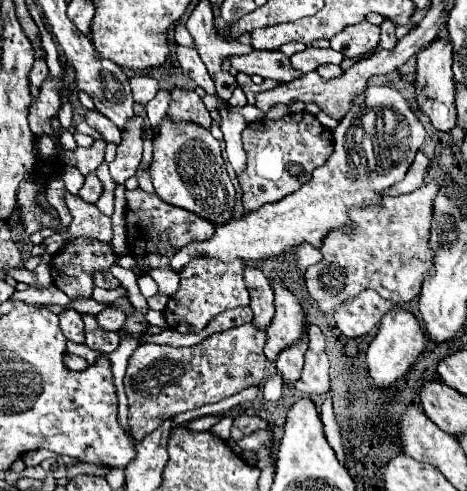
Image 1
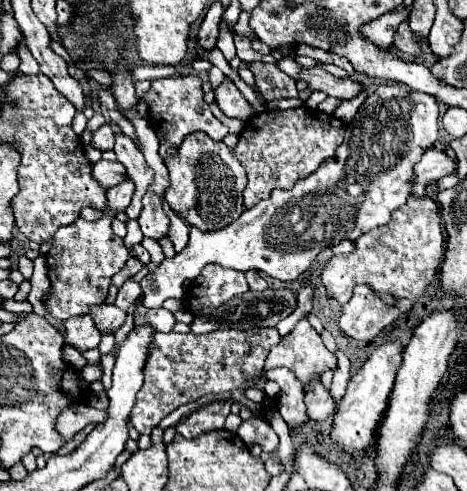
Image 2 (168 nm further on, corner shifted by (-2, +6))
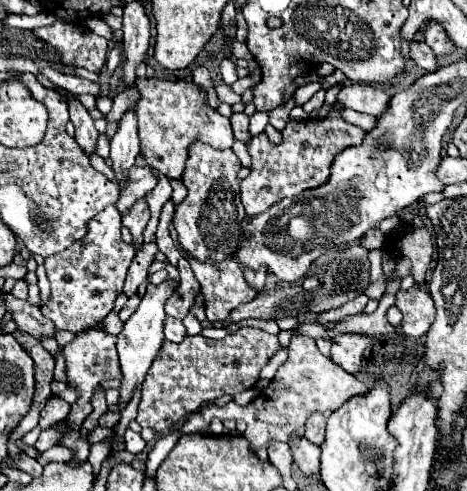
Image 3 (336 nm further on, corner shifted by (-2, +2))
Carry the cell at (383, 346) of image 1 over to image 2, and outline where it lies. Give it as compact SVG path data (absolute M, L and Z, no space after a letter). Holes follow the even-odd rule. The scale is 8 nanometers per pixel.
M392 338L390 342L378 346L364 366L350 378L346 396L342 402L336 406L336 416L334 416L334 428L332 428L332 440L338 444L340 450L352 454L352 456L362 456L364 448L370 444L374 438L374 428L378 426L378 420L382 412L386 410L388 396L392 394L394 388L394 378L396 378L396 368L402 362L402 344L398 338Z

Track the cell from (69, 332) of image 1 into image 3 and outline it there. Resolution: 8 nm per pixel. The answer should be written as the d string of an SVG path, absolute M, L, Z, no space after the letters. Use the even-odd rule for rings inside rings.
M92 328L92 330L80 332L70 344L66 344L62 348L62 352L64 352L64 360L66 360L68 386L76 388L78 400L76 400L76 404L70 406L68 418L60 422L60 424L66 426L66 432L58 440L58 446L64 446L64 448L68 448L68 450L74 452L74 458L70 460L70 464L82 464L82 462L88 460L90 442L88 442L86 436L80 434L80 428L82 428L84 420L92 414L92 396L100 388L100 384L104 380L110 380L110 378L122 380L122 372L120 372L120 366L118 366L118 352L116 352L116 336L110 336L110 334L102 332L102 330Z

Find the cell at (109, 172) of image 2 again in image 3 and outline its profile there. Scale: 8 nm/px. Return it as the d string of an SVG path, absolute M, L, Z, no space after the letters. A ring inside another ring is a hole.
M134 166L130 170L130 178L128 178L126 186L120 190L120 200L118 200L118 206L116 206L120 216L130 212L134 202L144 198L156 184L158 184L158 176L152 172L150 166L144 166L144 168Z

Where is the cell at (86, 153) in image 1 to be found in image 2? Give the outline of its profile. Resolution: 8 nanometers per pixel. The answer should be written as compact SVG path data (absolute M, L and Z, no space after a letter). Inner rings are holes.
M110 124L100 126L100 128L98 128L98 130L92 134L90 146L92 146L92 148L98 148L98 150L102 150L102 152L112 150L112 146L114 146L114 134L112 134Z

